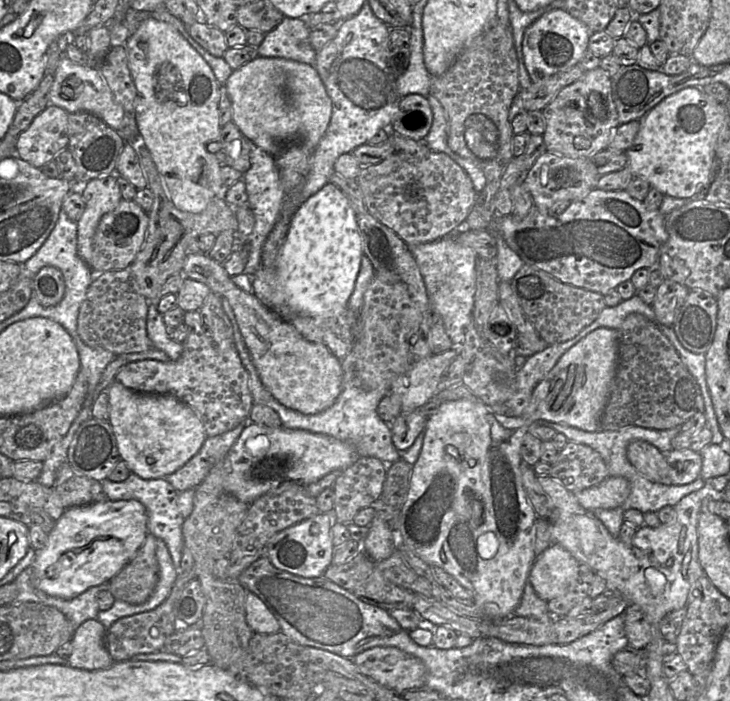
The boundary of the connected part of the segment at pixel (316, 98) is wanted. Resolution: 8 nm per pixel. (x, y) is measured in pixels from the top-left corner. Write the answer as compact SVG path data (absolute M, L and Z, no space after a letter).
M257 57L234 70L225 84L232 104L231 122L243 136L272 156L295 142L302 142L314 150L324 136L332 115L332 102L316 68L285 58Z

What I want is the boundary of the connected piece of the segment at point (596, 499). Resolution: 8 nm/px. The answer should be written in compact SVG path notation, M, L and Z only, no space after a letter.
M608 476L601 483L578 491L575 496L587 510L613 509L620 506L630 493L629 482L621 476Z

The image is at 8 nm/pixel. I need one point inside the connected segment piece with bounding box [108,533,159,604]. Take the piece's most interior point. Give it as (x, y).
(135, 583)

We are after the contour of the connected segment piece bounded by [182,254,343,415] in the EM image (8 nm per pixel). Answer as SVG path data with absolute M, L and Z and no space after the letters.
M188 254L182 272L187 278L206 284L211 292L228 299L259 378L280 404L302 414L314 415L336 401L342 390L343 371L340 360L325 345L306 340L291 323L266 307L253 292L247 293L236 286L223 264L207 254Z

